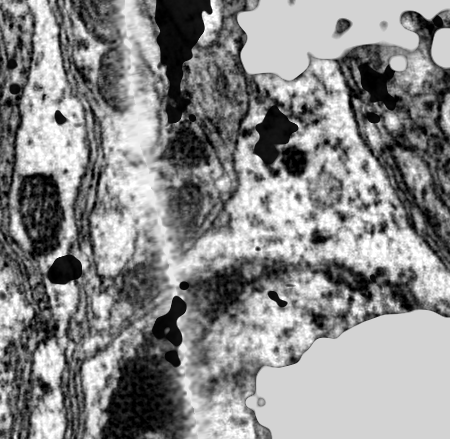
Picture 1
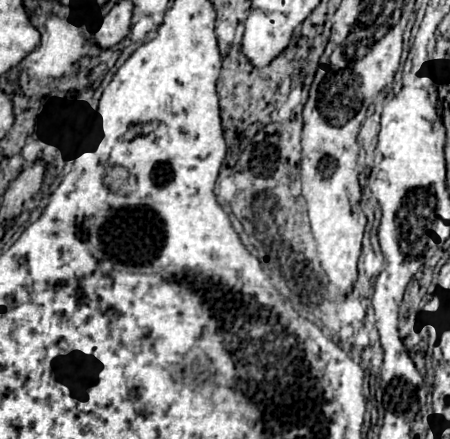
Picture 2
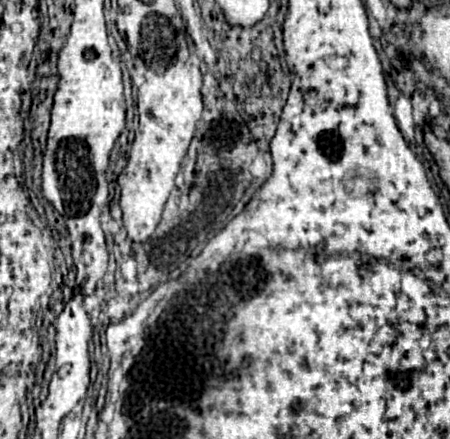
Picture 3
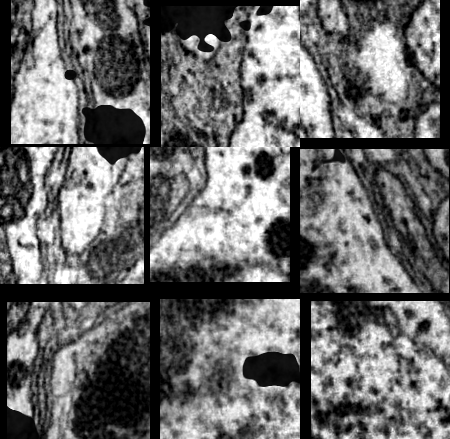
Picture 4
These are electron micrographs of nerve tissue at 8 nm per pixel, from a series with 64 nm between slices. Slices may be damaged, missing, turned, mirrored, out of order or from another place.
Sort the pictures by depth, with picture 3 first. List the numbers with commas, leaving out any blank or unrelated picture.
3, 1, 4, 2

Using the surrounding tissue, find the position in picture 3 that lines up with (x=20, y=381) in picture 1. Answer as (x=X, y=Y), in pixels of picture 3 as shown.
(x=44, y=343)

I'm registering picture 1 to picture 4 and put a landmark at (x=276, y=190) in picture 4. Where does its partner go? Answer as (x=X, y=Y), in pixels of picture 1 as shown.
(x=308, y=192)

